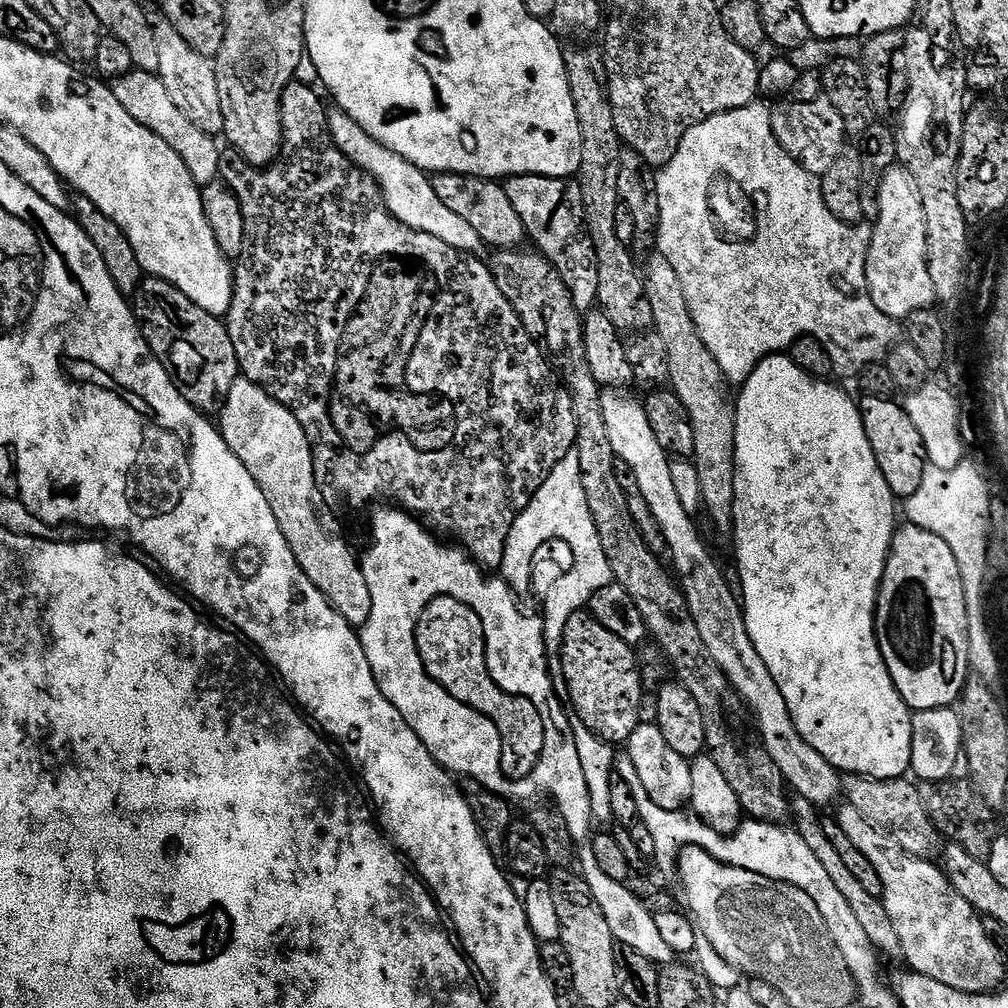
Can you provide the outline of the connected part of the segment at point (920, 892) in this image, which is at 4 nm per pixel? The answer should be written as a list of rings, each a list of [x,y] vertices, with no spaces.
[[[844,806],[838,813],[839,824],[846,832],[848,838],[858,850],[870,860],[878,872],[884,887],[883,902],[886,914],[890,914],[890,922],[894,924],[895,933],[898,934],[900,951],[903,958],[908,959],[908,964],[916,972],[921,972],[921,977],[929,981],[945,984],[959,992],[974,992],[977,994],[991,994],[1001,987],[1004,980],[1004,960],[996,949],[994,941],[988,937],[984,929],[985,921],[979,912],[954,890],[954,886],[948,883],[948,877],[939,868],[936,869],[929,859],[918,856],[910,856],[898,846],[896,841],[886,832],[879,831],[875,824],[866,822],[858,810],[850,806]]]

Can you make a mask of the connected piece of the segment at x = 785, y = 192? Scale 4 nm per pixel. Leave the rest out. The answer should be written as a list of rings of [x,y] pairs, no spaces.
[[[755,100],[738,110],[726,111],[712,115],[710,118],[691,127],[682,138],[679,148],[669,164],[659,171],[656,178],[656,193],[659,196],[659,226],[656,231],[658,238],[657,253],[666,258],[670,266],[678,273],[678,280],[682,283],[682,292],[686,295],[686,302],[690,306],[690,314],[694,318],[694,326],[706,342],[706,350],[714,354],[718,366],[722,370],[729,385],[742,386],[750,378],[750,374],[768,356],[783,353],[799,338],[799,336],[813,336],[826,346],[826,354],[830,354],[830,362],[837,373],[852,376],[871,364],[885,359],[897,343],[897,321],[878,310],[874,306],[872,295],[868,293],[868,279],[866,278],[866,262],[868,261],[868,247],[872,241],[873,225],[861,222],[855,226],[843,224],[826,206],[822,198],[819,179],[811,176],[786,149],[780,145],[773,132],[772,108]]]

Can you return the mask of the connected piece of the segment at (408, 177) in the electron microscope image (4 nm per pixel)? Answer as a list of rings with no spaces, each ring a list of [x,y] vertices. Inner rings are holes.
[[[333,107],[327,113],[327,122],[332,125],[336,140],[340,141],[343,148],[347,149],[347,152],[351,153],[361,164],[367,165],[370,176],[375,177],[380,185],[380,191],[384,194],[384,202],[396,220],[400,220],[414,230],[434,234],[434,238],[442,238],[442,242],[446,242],[446,246],[454,246],[454,250],[459,252],[480,254],[485,251],[486,245],[484,239],[478,234],[478,230],[474,230],[474,226],[469,226],[460,215],[452,213],[444,205],[442,198],[438,198],[438,194],[434,194],[434,186],[429,173],[415,168],[406,158],[394,154],[386,146],[379,144],[341,108]]]

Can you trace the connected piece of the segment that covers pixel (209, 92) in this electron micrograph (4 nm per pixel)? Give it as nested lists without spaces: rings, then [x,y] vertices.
[[[167,22],[157,23],[154,27],[154,38],[157,40],[158,54],[156,63],[158,75],[166,86],[166,94],[170,94],[170,102],[178,106],[182,114],[198,130],[202,130],[207,136],[216,138],[224,131],[224,119],[222,118],[222,102],[218,98],[218,82],[216,81],[216,65],[209,57],[192,49],[174,30],[174,26]]]

